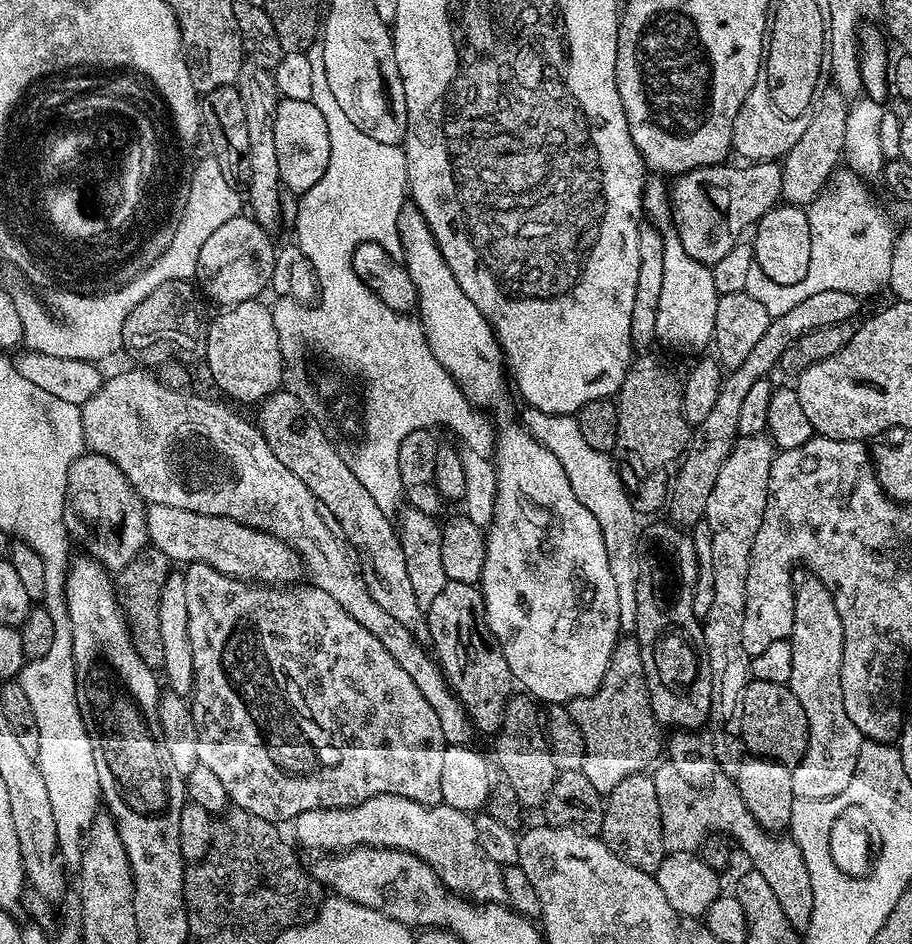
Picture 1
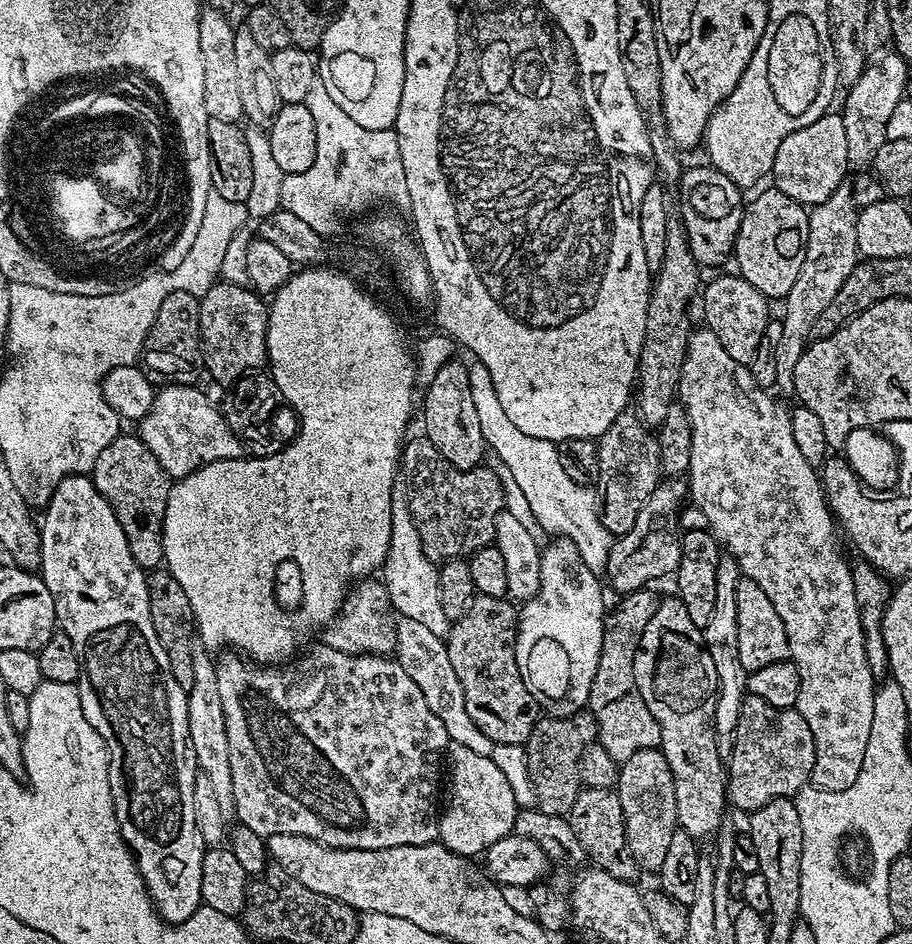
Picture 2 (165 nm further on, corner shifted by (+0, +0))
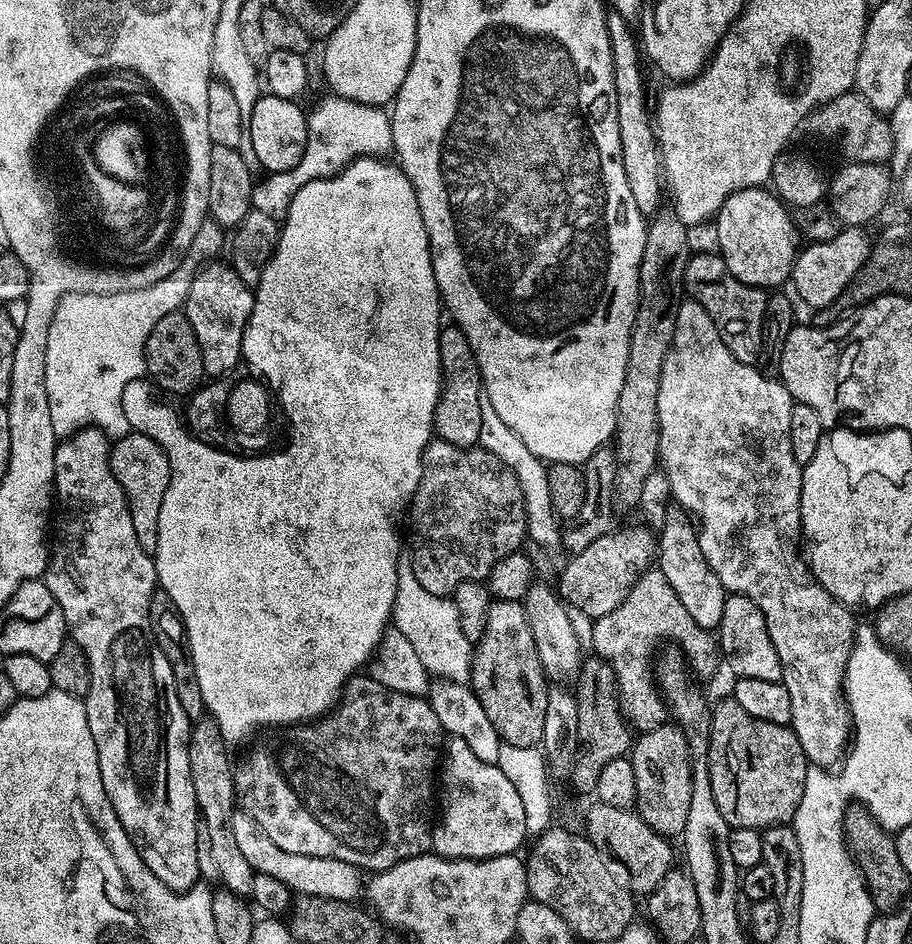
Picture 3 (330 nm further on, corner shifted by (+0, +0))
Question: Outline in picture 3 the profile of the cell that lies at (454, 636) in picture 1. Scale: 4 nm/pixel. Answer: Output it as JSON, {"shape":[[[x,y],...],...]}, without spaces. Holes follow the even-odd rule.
{"shape":[[[493,599],[489,603],[486,634],[482,634],[472,653],[470,687],[503,743],[534,748],[543,741],[550,681],[538,658],[534,634],[530,634],[530,622],[521,601]]]}

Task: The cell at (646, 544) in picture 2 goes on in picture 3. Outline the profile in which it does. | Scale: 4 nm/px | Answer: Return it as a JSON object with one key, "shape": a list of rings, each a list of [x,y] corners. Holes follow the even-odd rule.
{"shape":[[[643,526],[635,527],[622,532],[609,531],[569,559],[572,561],[560,572],[558,587],[558,595],[565,605],[571,606],[577,613],[580,611],[584,616],[595,618],[610,614],[610,610],[626,598],[634,582],[648,571],[658,552],[657,537]]]}

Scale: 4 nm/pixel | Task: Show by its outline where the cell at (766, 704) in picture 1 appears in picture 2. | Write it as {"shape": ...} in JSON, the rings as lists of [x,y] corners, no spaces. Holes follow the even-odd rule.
{"shape":[[[745,695],[741,702],[733,752],[727,763],[728,797],[750,814],[779,796],[795,797],[809,783],[816,747],[806,718],[795,708],[770,706],[762,698]]]}

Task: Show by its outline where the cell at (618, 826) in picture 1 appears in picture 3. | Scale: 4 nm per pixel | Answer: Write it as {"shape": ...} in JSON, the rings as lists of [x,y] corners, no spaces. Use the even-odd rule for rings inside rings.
{"shape":[[[674,722],[641,733],[630,750],[634,766],[635,809],[656,833],[665,838],[681,835],[690,812],[692,750],[683,727]]]}

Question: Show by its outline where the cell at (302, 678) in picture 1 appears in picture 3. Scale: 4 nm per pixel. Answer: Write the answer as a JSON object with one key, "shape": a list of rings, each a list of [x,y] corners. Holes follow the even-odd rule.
{"shape":[[[357,674],[348,681],[338,707],[328,716],[318,720],[311,726],[296,726],[287,733],[285,740],[277,742],[273,748],[265,752],[258,752],[254,758],[242,769],[235,771],[236,798],[239,807],[274,842],[274,846],[282,846],[290,854],[306,854],[314,858],[334,858],[352,865],[357,870],[369,868],[369,873],[381,872],[384,868],[394,866],[411,856],[419,856],[432,852],[432,829],[434,827],[434,796],[432,787],[438,784],[438,765],[442,760],[442,729],[438,722],[438,714],[434,714],[431,704],[422,696],[407,696],[398,694],[386,686],[382,686],[371,675]]]}

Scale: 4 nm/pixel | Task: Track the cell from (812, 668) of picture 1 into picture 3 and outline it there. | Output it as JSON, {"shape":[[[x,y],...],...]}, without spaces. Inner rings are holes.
{"shape":[[[691,298],[681,299],[680,308],[676,312],[676,325],[674,338],[668,347],[666,358],[662,362],[662,374],[658,382],[658,446],[660,455],[658,464],[668,476],[672,487],[675,503],[679,504],[685,512],[694,517],[700,533],[702,554],[706,554],[706,562],[710,562],[710,570],[718,574],[725,593],[745,596],[762,610],[762,618],[766,618],[766,630],[770,634],[770,642],[774,642],[774,650],[778,650],[778,658],[782,662],[782,683],[786,690],[790,690],[790,714],[792,715],[792,733],[802,742],[802,750],[809,761],[816,766],[832,766],[841,759],[850,738],[850,713],[844,702],[844,670],[848,661],[848,654],[852,649],[854,639],[854,619],[847,607],[826,591],[812,576],[808,568],[808,561],[801,552],[802,537],[800,535],[800,499],[802,498],[802,466],[794,462],[794,450],[790,450],[790,410],[794,401],[786,390],[786,386],[779,379],[764,376],[759,367],[738,362],[734,354],[722,342],[710,314]]]}

